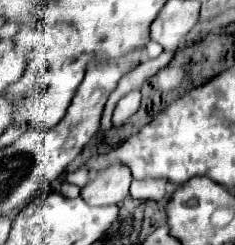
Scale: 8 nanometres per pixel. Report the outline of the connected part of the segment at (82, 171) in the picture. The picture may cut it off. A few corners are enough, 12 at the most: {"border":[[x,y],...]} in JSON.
{"border":[[83,167],[67,173],[63,182],[83,187],[89,171]]}

